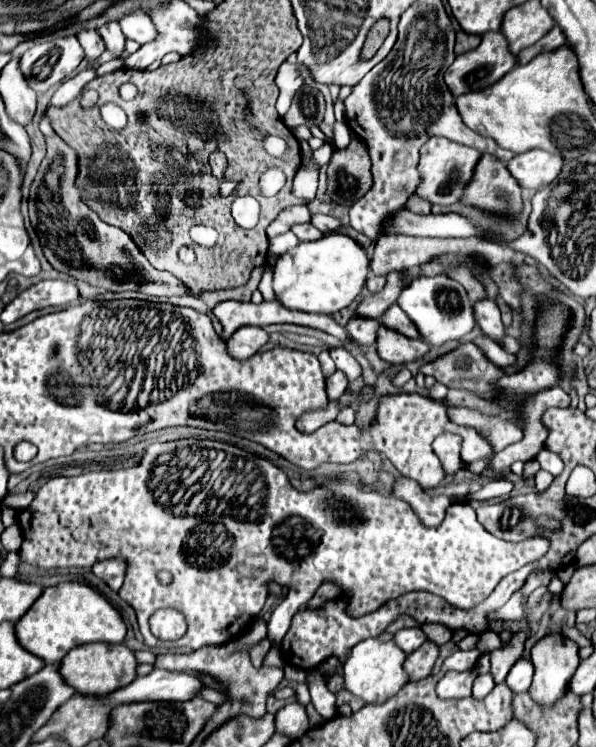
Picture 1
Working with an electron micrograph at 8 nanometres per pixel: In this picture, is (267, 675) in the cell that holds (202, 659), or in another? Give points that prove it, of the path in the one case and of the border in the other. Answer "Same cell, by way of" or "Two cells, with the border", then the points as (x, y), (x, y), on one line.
Same cell, by way of (236, 676)

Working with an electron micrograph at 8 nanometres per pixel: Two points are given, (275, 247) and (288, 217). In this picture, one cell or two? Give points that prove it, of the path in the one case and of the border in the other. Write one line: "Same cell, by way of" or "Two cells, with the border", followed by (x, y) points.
Two cells, with the border (269, 240), (275, 238), (276, 236), (279, 236), (280, 234), (284, 234), (284, 232), (288, 232), (292, 229)

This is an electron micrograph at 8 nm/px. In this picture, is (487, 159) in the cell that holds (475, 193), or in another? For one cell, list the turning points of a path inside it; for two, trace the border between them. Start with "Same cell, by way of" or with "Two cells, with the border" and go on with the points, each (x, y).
Same cell, by way of (487, 178)

